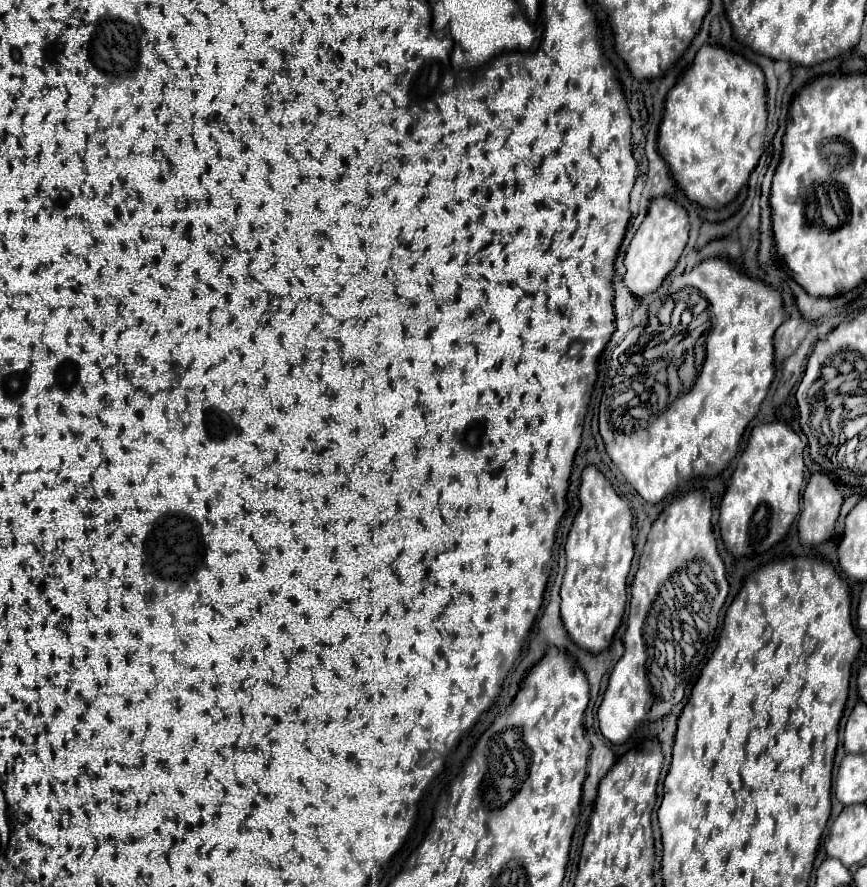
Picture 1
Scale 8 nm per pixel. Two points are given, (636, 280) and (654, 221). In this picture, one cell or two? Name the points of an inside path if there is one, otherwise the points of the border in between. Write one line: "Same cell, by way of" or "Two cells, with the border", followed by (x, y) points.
Same cell, by way of (652, 257)

